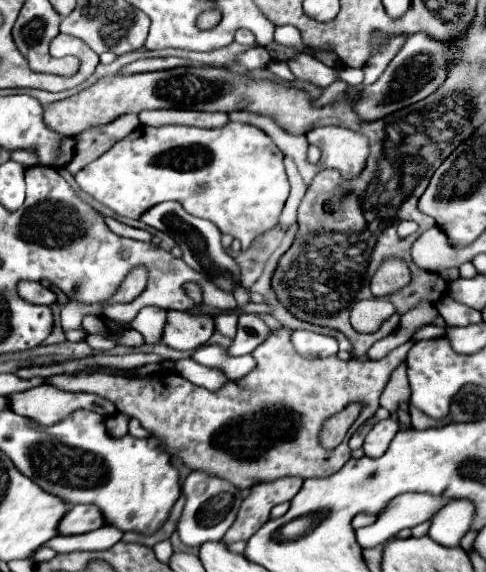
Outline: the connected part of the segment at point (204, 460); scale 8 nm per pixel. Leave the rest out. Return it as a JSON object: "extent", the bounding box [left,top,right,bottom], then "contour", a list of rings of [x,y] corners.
{"extent":[46,327,414,489],"contour":[[[284,327],[274,331],[262,345],[258,345],[252,351],[254,359],[258,361],[256,369],[238,381],[228,381],[220,391],[214,391],[214,393],[198,385],[192,385],[190,381],[184,381],[176,371],[162,371],[162,369],[156,375],[152,375],[152,379],[130,379],[130,377],[114,377],[106,373],[88,373],[88,375],[74,375],[74,377],[58,375],[58,377],[46,379],[46,383],[62,391],[70,391],[70,393],[84,391],[84,393],[102,395],[104,399],[116,405],[118,413],[138,419],[140,425],[150,433],[150,437],[158,439],[160,447],[168,455],[178,457],[188,469],[226,479],[238,489],[248,489],[256,483],[274,481],[286,475],[300,475],[302,479],[328,477],[336,473],[350,459],[350,449],[346,441],[342,441],[336,449],[330,449],[330,451],[322,449],[322,445],[318,443],[318,433],[320,433],[322,423],[330,415],[342,411],[350,401],[364,403],[360,417],[352,425],[352,433],[366,419],[370,419],[380,407],[378,399],[390,379],[390,373],[406,359],[406,353],[414,345],[414,341],[412,339],[406,341],[404,345],[396,347],[380,361],[370,361],[370,359],[340,361],[338,357],[328,357],[328,359],[300,357],[290,343],[290,335],[292,331]]]}

